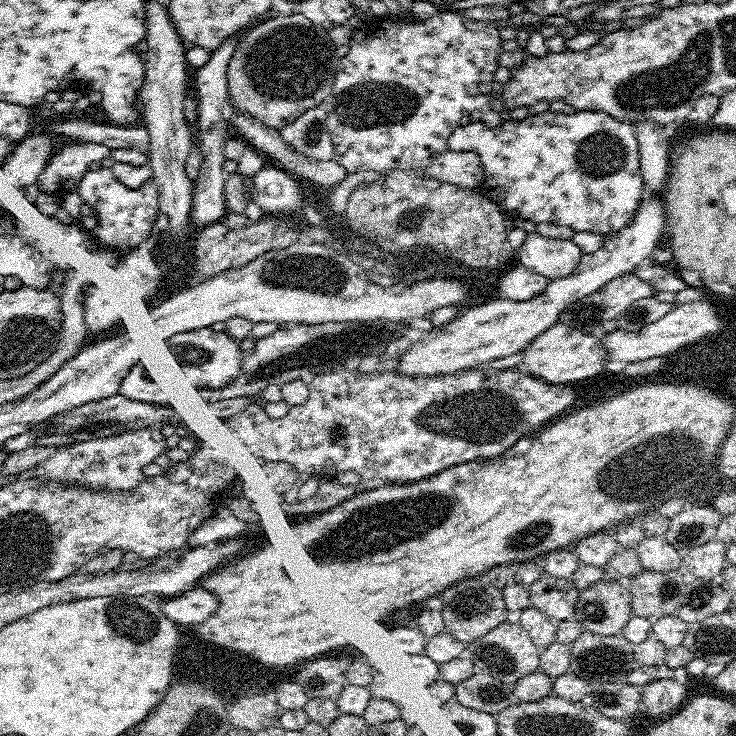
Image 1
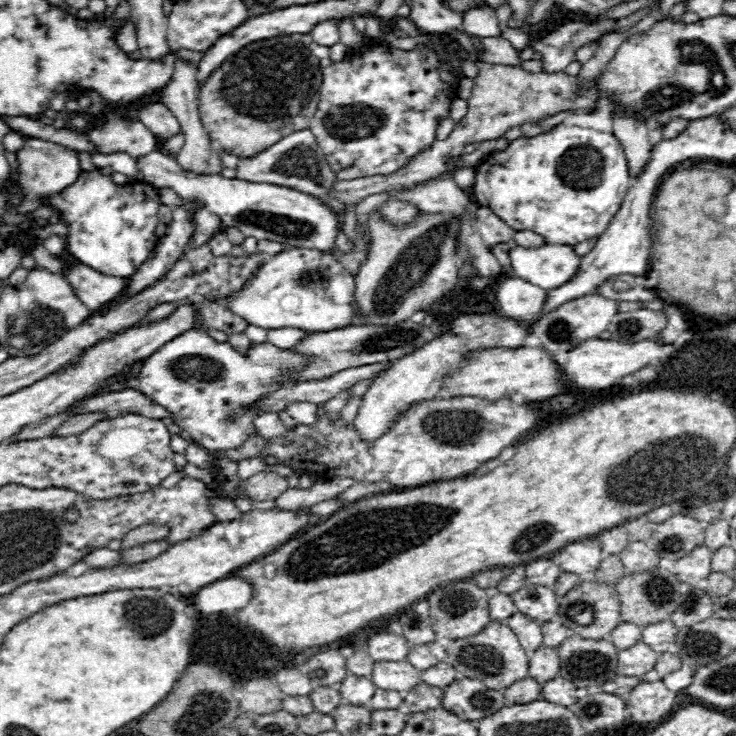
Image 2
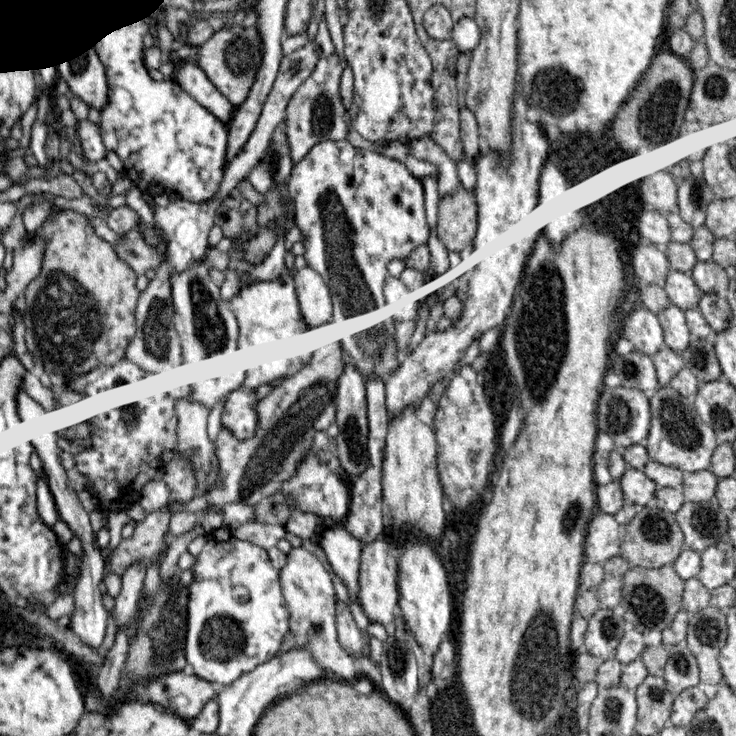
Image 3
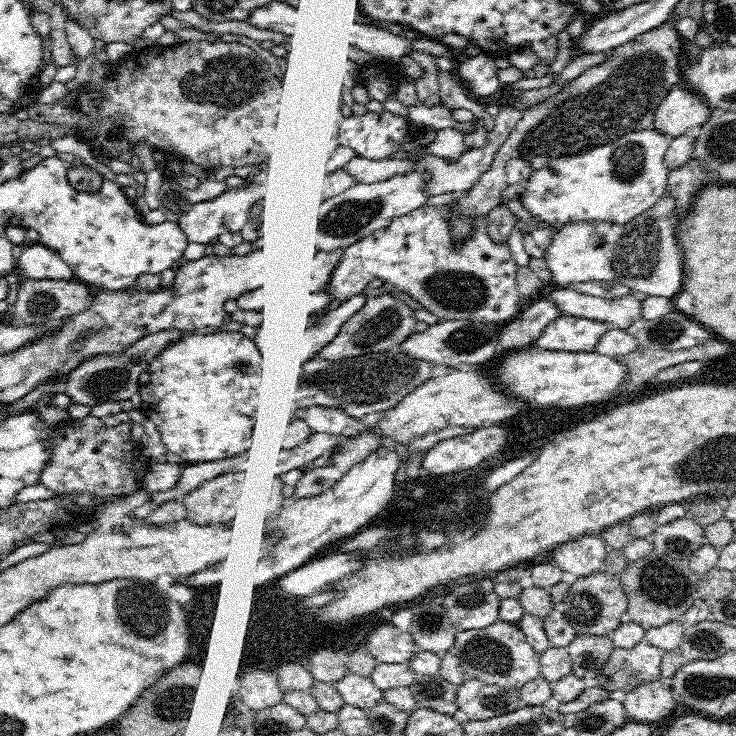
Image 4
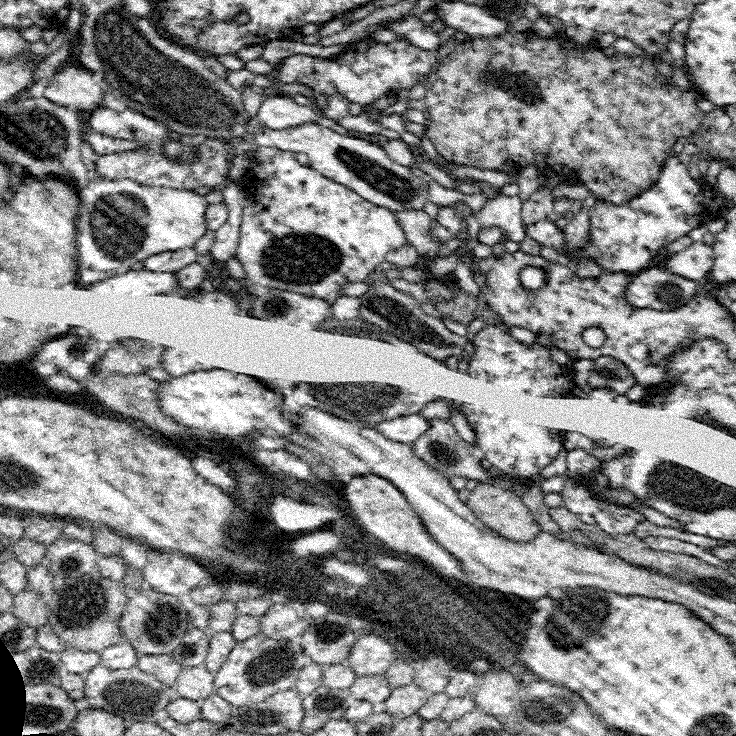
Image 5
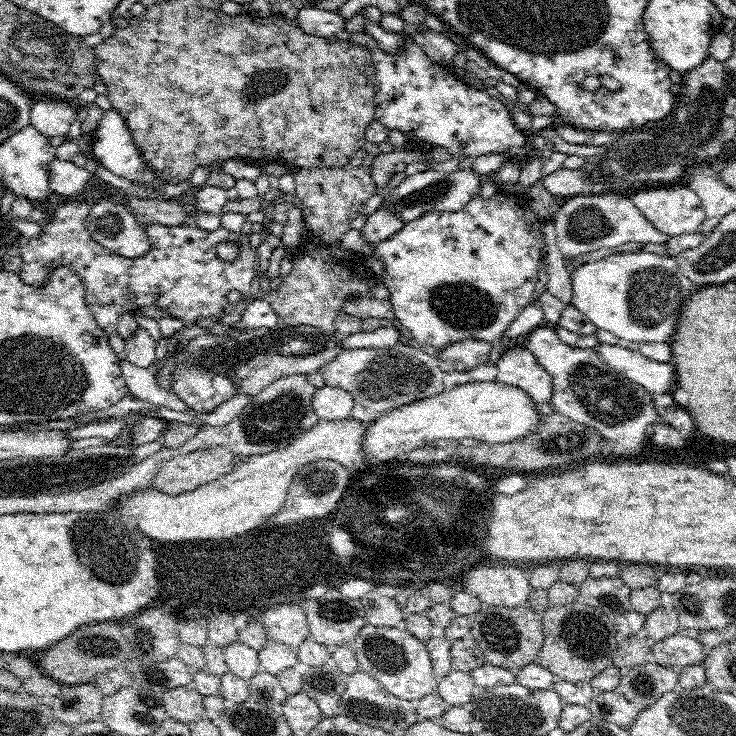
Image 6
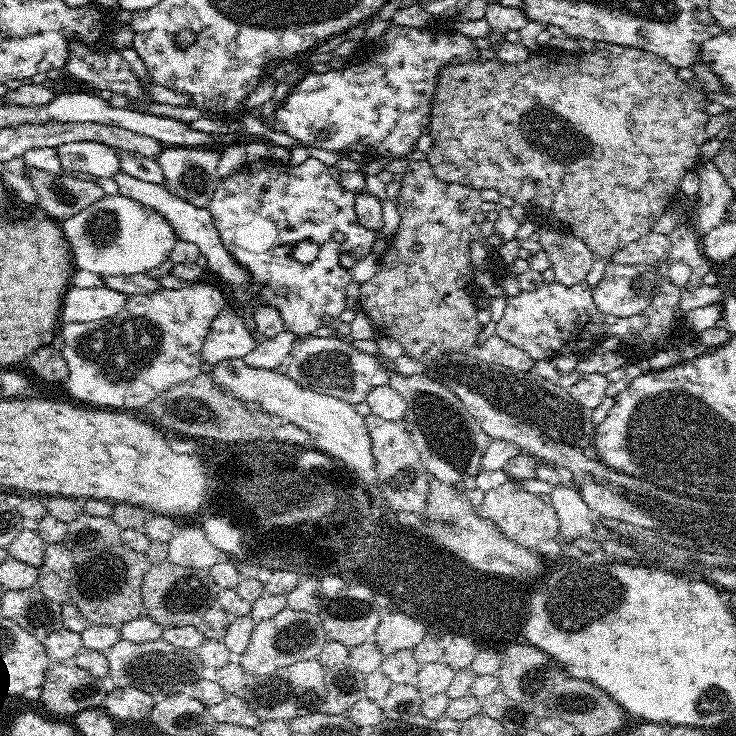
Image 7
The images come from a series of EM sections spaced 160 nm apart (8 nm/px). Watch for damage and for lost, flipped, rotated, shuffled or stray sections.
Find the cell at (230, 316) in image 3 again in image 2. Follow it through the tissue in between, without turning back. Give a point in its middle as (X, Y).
(269, 213)

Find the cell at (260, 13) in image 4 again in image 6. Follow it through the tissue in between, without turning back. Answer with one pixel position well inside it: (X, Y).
(323, 24)

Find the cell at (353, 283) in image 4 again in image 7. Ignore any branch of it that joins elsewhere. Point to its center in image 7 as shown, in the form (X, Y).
(259, 221)

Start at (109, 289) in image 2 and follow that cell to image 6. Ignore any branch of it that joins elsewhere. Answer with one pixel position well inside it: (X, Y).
(66, 179)

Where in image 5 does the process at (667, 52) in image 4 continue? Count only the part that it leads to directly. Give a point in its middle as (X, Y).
(142, 69)

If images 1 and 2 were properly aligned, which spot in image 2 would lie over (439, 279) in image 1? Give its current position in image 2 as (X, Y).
(427, 289)

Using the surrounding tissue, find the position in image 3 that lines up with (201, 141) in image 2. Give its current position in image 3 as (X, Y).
(104, 248)

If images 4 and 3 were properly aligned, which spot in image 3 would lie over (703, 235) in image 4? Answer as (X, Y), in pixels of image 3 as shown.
(309, 713)

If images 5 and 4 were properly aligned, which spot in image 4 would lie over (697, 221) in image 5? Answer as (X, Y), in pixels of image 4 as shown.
(26, 222)

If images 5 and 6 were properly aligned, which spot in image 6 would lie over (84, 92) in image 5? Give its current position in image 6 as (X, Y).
(710, 181)

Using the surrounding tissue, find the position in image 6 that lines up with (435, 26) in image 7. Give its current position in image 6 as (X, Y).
(378, 20)

